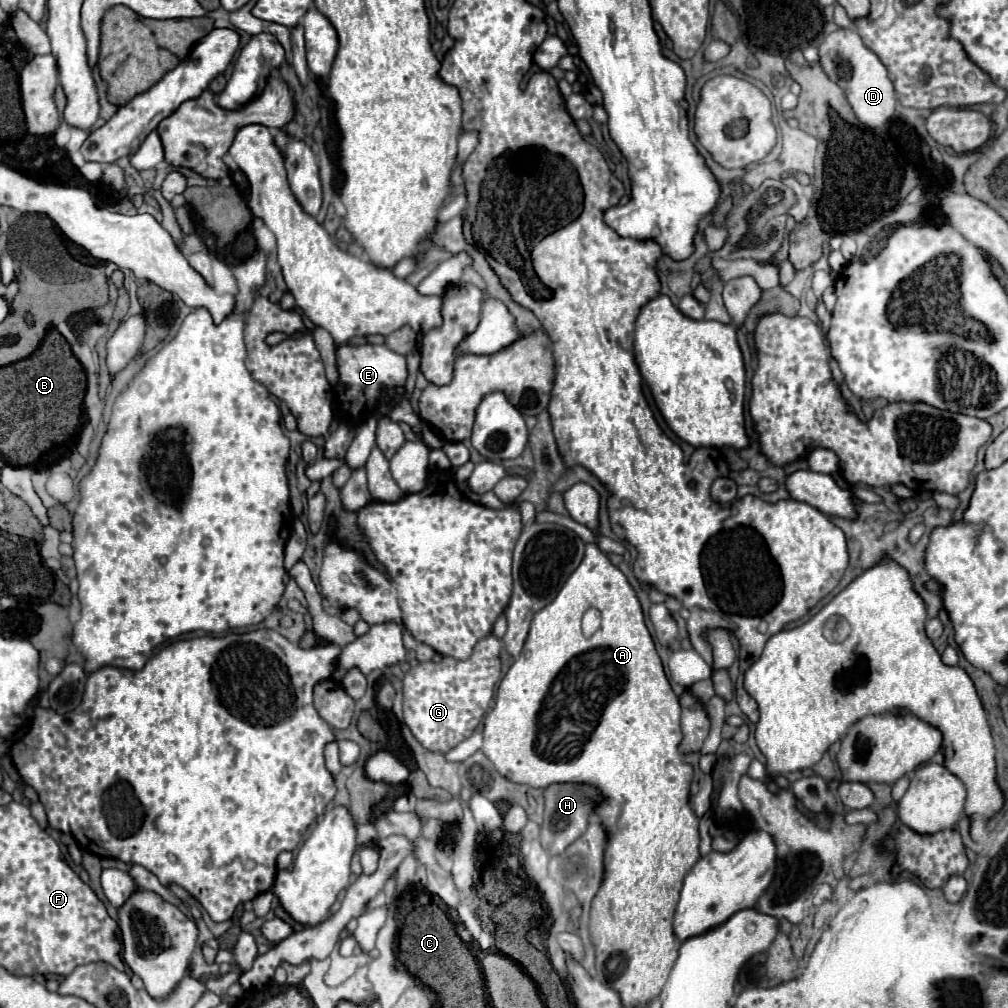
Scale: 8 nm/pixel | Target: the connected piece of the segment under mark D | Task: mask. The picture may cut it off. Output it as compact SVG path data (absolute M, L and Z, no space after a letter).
M837 29L825 37L825 41L819 45L819 65L827 73L831 81L837 81L837 85L845 91L847 101L851 103L857 119L865 127L881 127L889 119L897 117L897 107L901 105L895 85L891 83L887 75L887 67L879 61L879 57L863 43L859 33L853 29Z

